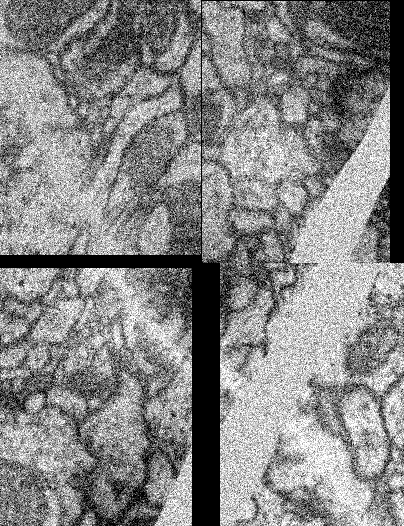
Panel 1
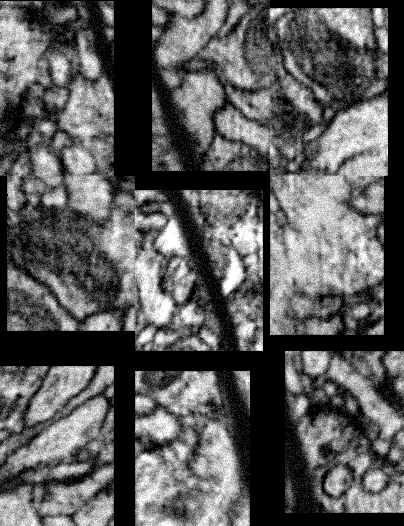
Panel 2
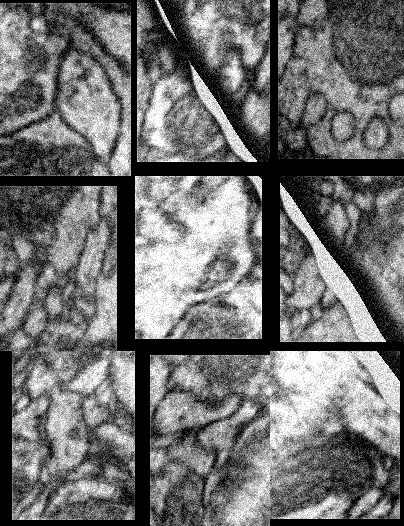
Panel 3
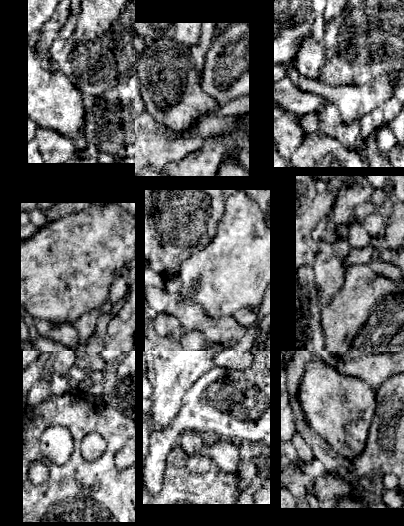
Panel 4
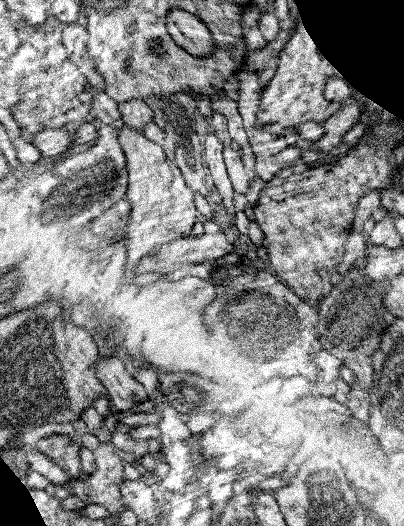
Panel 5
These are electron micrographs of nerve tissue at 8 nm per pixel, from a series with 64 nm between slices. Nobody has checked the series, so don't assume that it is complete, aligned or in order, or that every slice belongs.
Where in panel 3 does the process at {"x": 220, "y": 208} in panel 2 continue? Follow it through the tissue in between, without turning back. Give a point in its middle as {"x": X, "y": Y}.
{"x": 223, "y": 331}

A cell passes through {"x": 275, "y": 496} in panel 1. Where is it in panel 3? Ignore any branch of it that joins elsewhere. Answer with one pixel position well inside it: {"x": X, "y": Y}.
{"x": 231, "y": 10}

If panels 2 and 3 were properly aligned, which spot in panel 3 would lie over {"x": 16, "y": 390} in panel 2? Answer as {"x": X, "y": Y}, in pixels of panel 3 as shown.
{"x": 35, "y": 74}

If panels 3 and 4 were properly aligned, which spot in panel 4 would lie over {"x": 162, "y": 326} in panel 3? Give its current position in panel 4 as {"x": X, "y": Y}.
{"x": 234, "y": 220}

